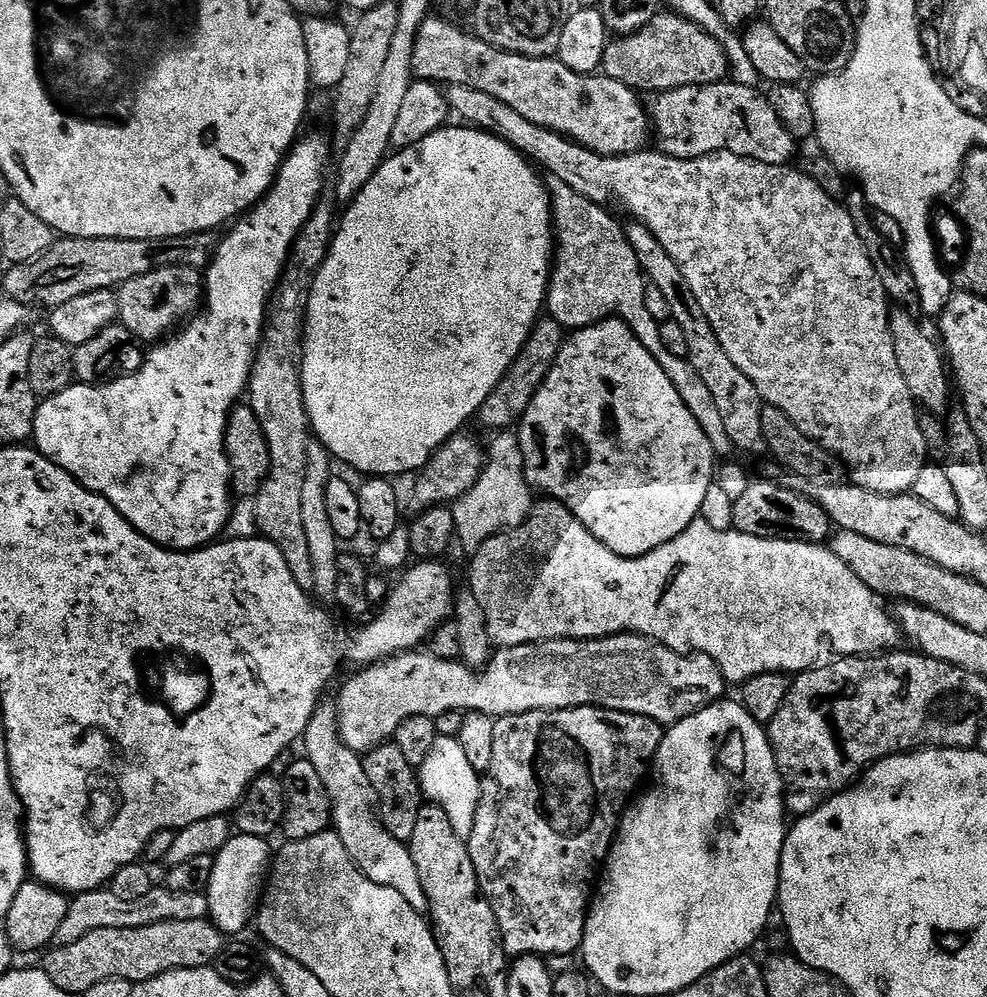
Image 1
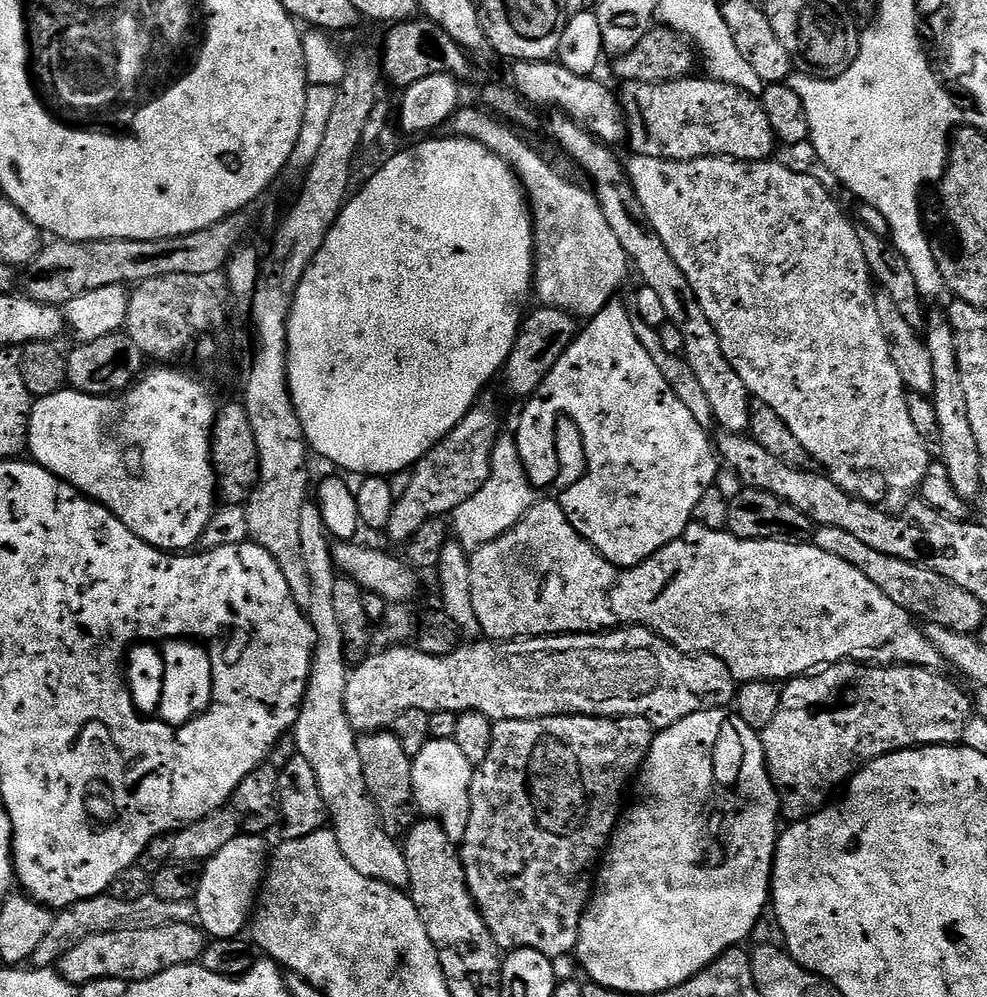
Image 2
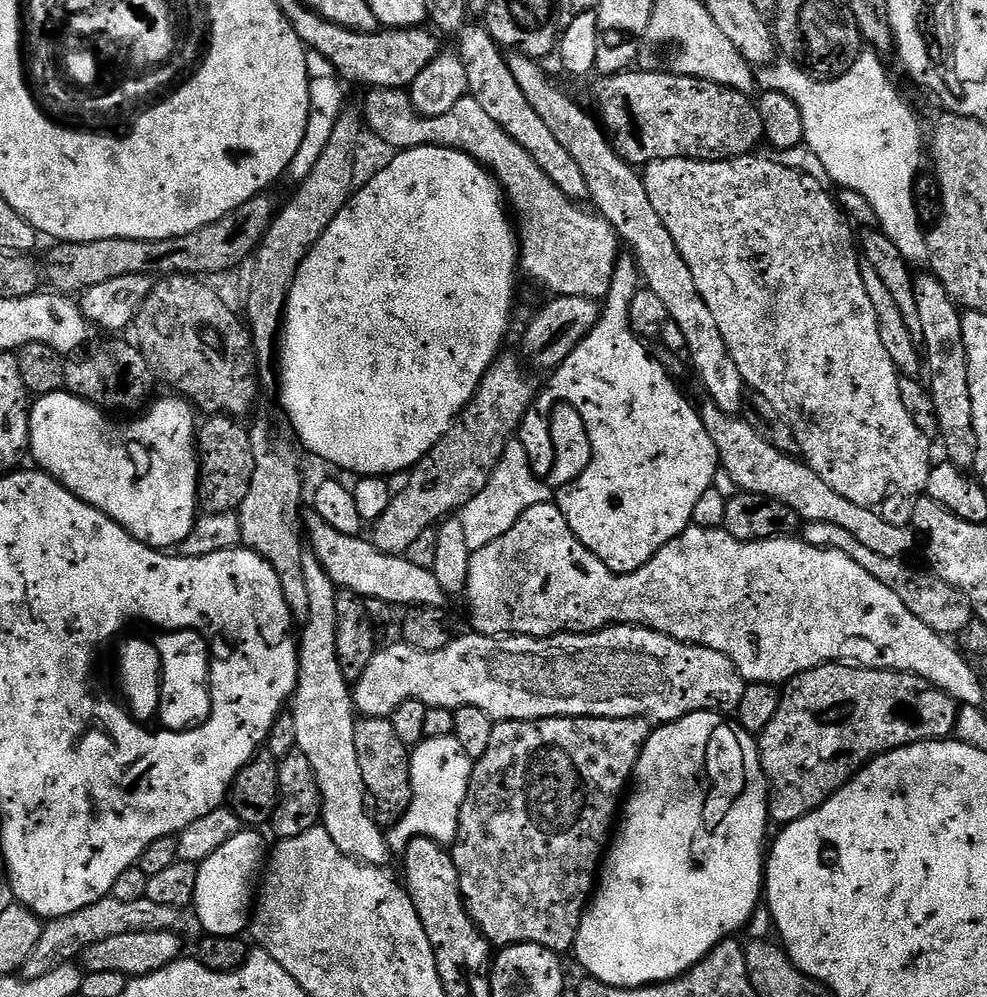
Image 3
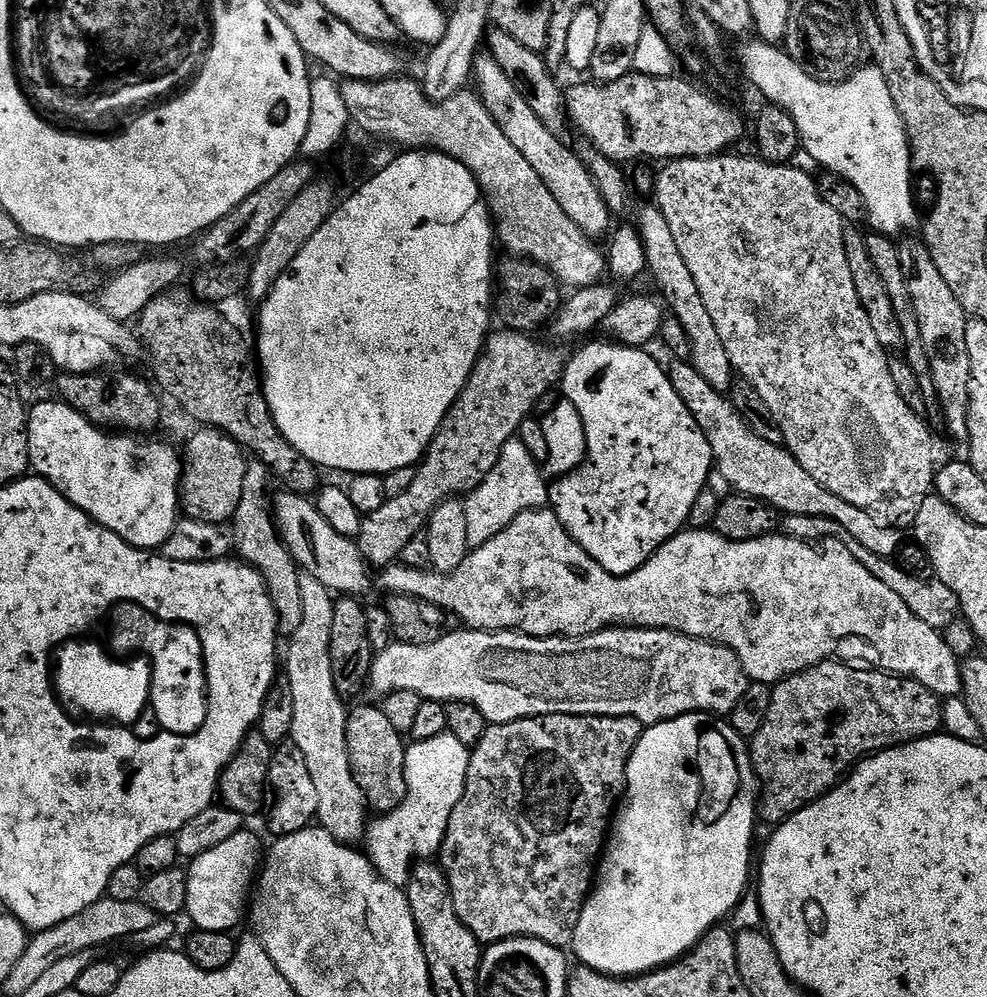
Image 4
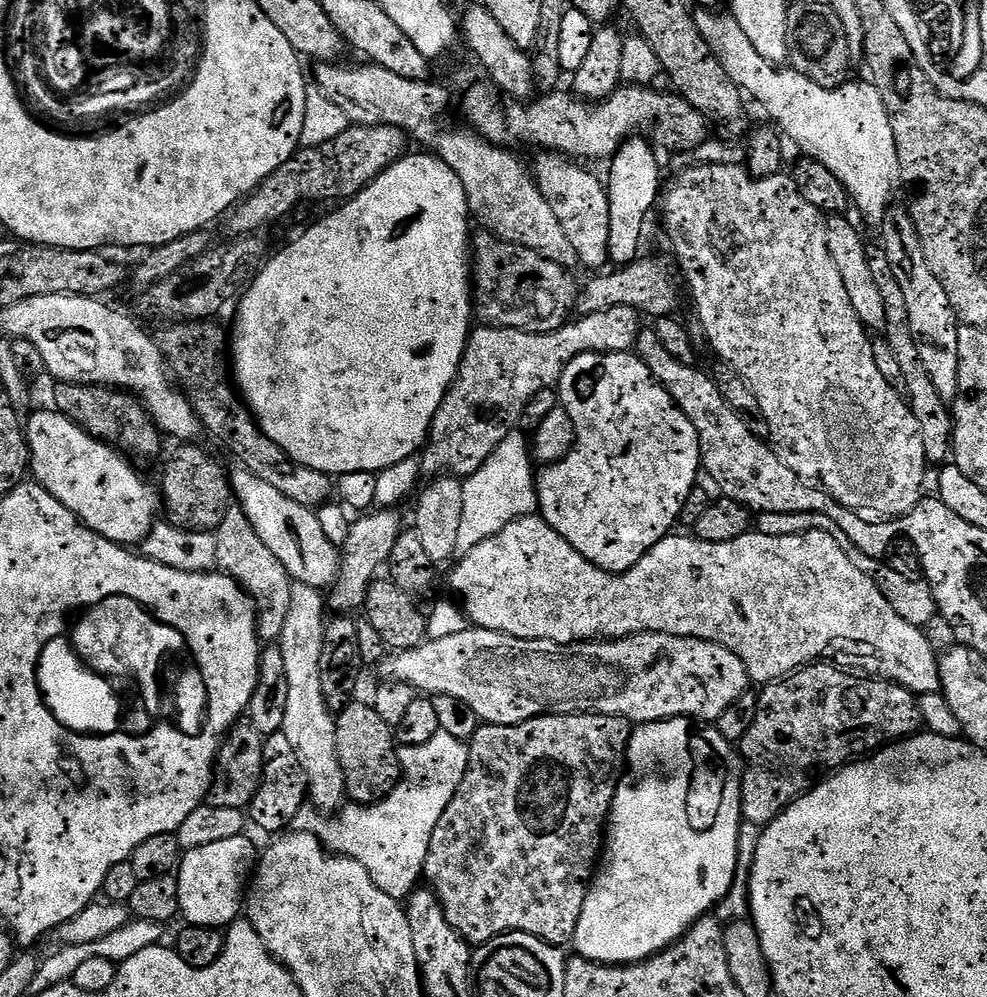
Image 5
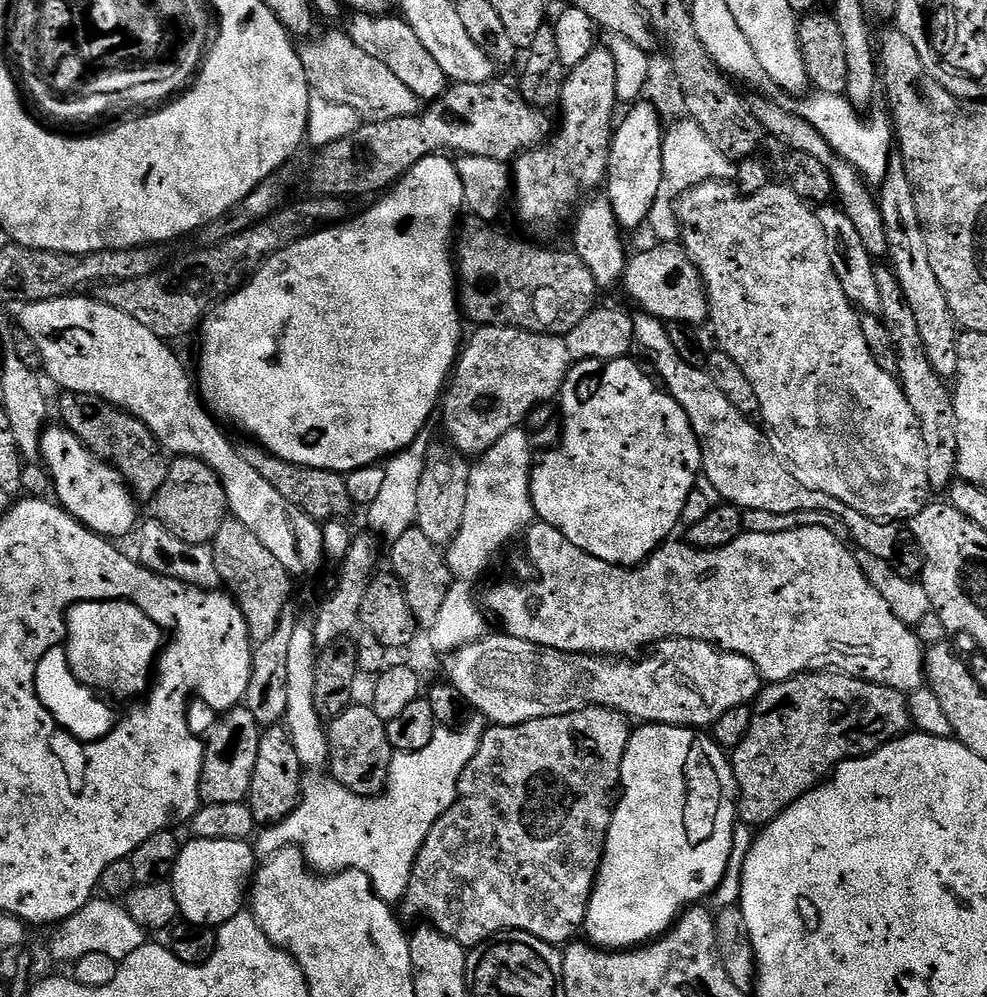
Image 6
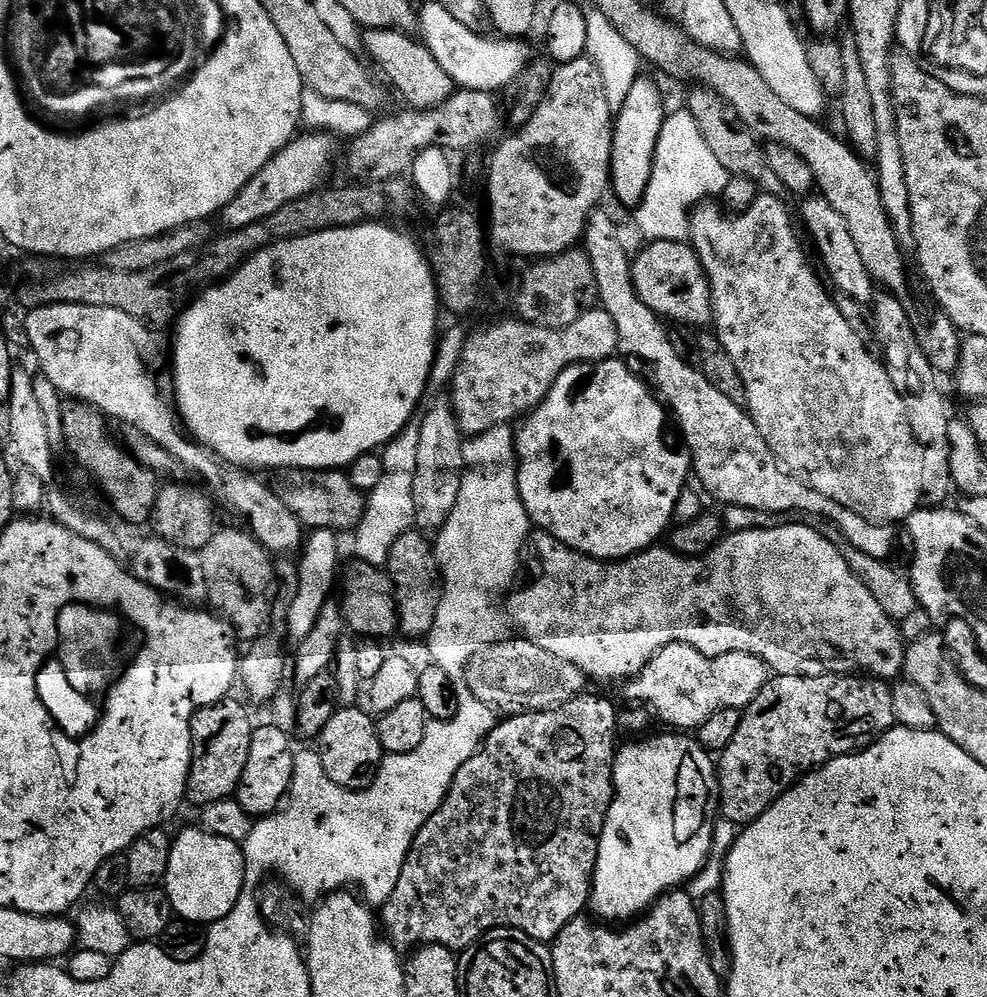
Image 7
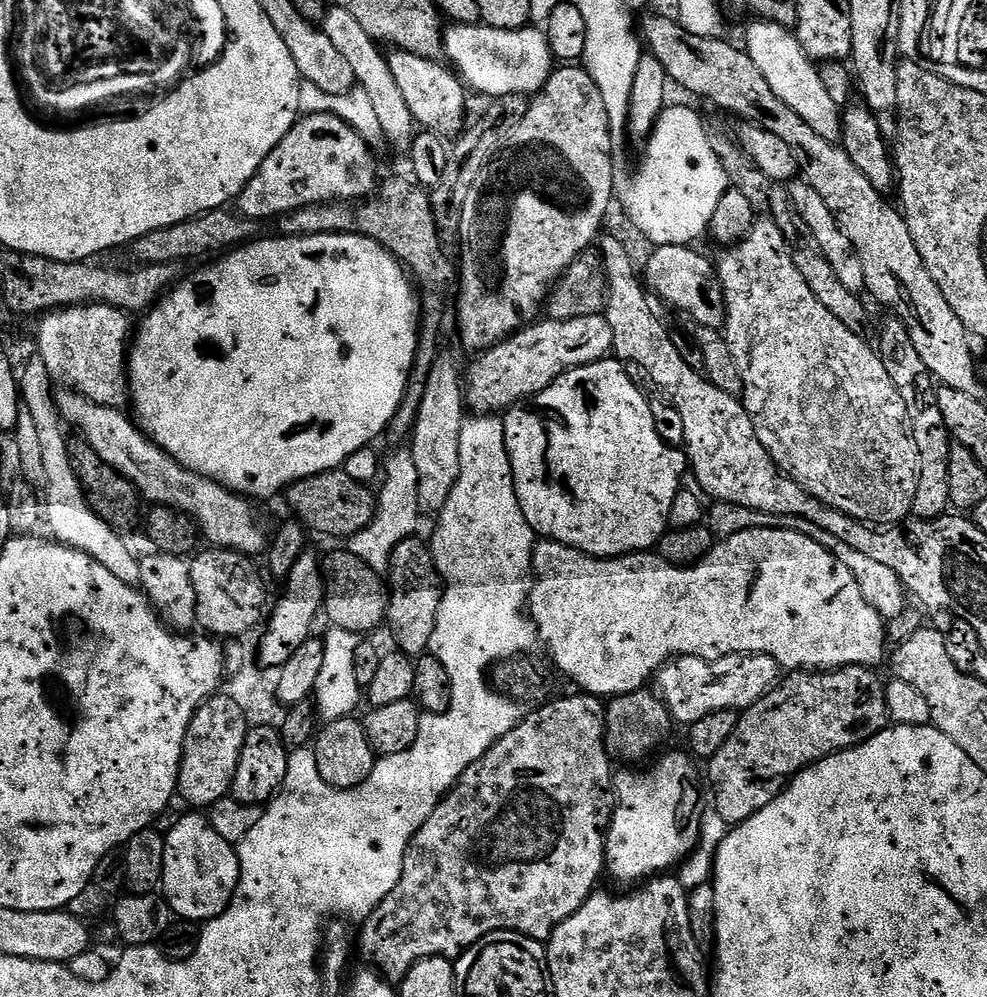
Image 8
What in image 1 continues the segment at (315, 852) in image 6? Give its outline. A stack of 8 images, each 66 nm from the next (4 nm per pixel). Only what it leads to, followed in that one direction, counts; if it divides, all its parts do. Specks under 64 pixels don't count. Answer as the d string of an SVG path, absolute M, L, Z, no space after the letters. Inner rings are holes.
M439 736L434 742L434 750L426 757L426 762L418 770L420 778L420 791L423 792L425 801L438 805L446 810L446 818L454 826L458 838L465 842L470 838L474 830L474 814L478 810L480 801L480 785L482 783L481 773L470 766L462 746L454 736Z

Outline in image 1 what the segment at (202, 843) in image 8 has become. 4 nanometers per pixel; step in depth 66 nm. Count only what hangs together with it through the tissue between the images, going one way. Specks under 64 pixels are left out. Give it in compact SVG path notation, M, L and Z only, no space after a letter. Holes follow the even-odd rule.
M232 835L222 846L222 850L216 853L214 862L214 874L210 874L208 883L208 916L213 924L225 934L240 932L247 924L253 923L254 917L260 907L262 893L266 887L266 881L270 875L270 865L274 859L274 848L271 848L269 841L263 836L242 836Z

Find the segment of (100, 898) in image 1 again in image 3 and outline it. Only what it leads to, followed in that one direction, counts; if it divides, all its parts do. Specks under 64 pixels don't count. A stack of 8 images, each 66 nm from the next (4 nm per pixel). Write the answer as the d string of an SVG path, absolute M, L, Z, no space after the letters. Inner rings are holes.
M111 898L94 902L94 906L86 906L86 910L78 910L74 914L66 914L57 920L45 923L42 938L38 938L30 958L26 958L22 969L23 979L42 978L42 974L50 974L63 964L73 963L83 957L84 951L93 942L102 942L106 938L114 938L114 934L130 934L131 932L170 932L177 927L182 916L181 909L170 906L158 906L158 902L143 899L138 902L118 902Z

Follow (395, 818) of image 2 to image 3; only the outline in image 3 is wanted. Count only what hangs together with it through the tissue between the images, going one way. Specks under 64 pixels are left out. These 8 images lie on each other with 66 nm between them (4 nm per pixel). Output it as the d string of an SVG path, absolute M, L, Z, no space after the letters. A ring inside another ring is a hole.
M365 716L356 721L354 751L358 754L358 770L362 772L365 793L374 805L376 823L384 830L393 828L406 814L408 803L412 801L409 749L398 739L391 719Z

